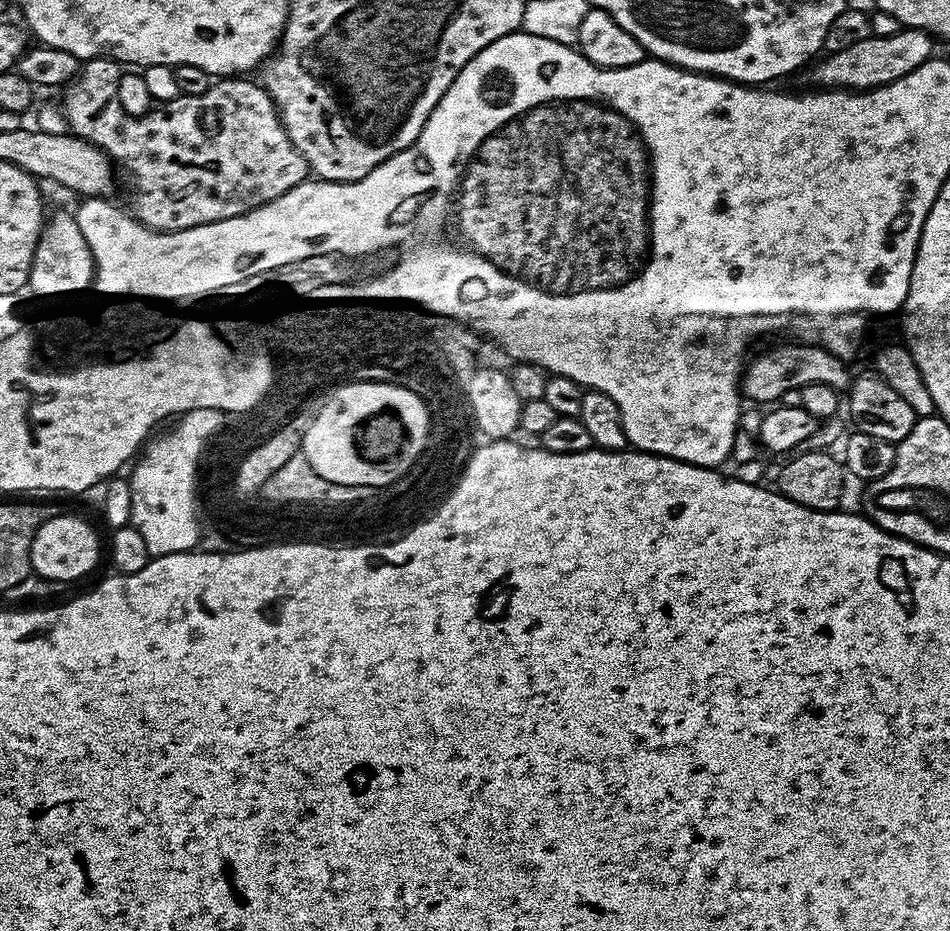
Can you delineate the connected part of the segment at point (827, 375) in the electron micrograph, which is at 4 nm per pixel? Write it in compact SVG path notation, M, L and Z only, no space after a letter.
M780 342L777 348L768 348L761 356L753 355L745 363L740 377L740 390L745 401L772 406L780 401L782 394L822 382L837 390L849 387L850 375L843 359L828 348L803 342Z

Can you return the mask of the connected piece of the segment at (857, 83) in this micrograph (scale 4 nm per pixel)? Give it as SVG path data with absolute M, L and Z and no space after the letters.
M901 27L900 32L890 34L890 38L873 35L847 50L827 53L823 57L825 60L817 59L811 65L812 80L816 83L813 85L824 90L867 90L889 84L933 59L932 44L933 37L917 28Z

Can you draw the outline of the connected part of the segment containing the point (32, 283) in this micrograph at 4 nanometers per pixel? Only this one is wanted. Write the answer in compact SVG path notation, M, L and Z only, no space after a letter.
M71 211L56 212L47 217L44 231L34 250L34 258L28 275L28 288L36 296L72 296L75 292L84 292L93 287L96 274L96 259L92 256L90 246L86 246L86 238L82 238L82 230L78 230L78 222Z

